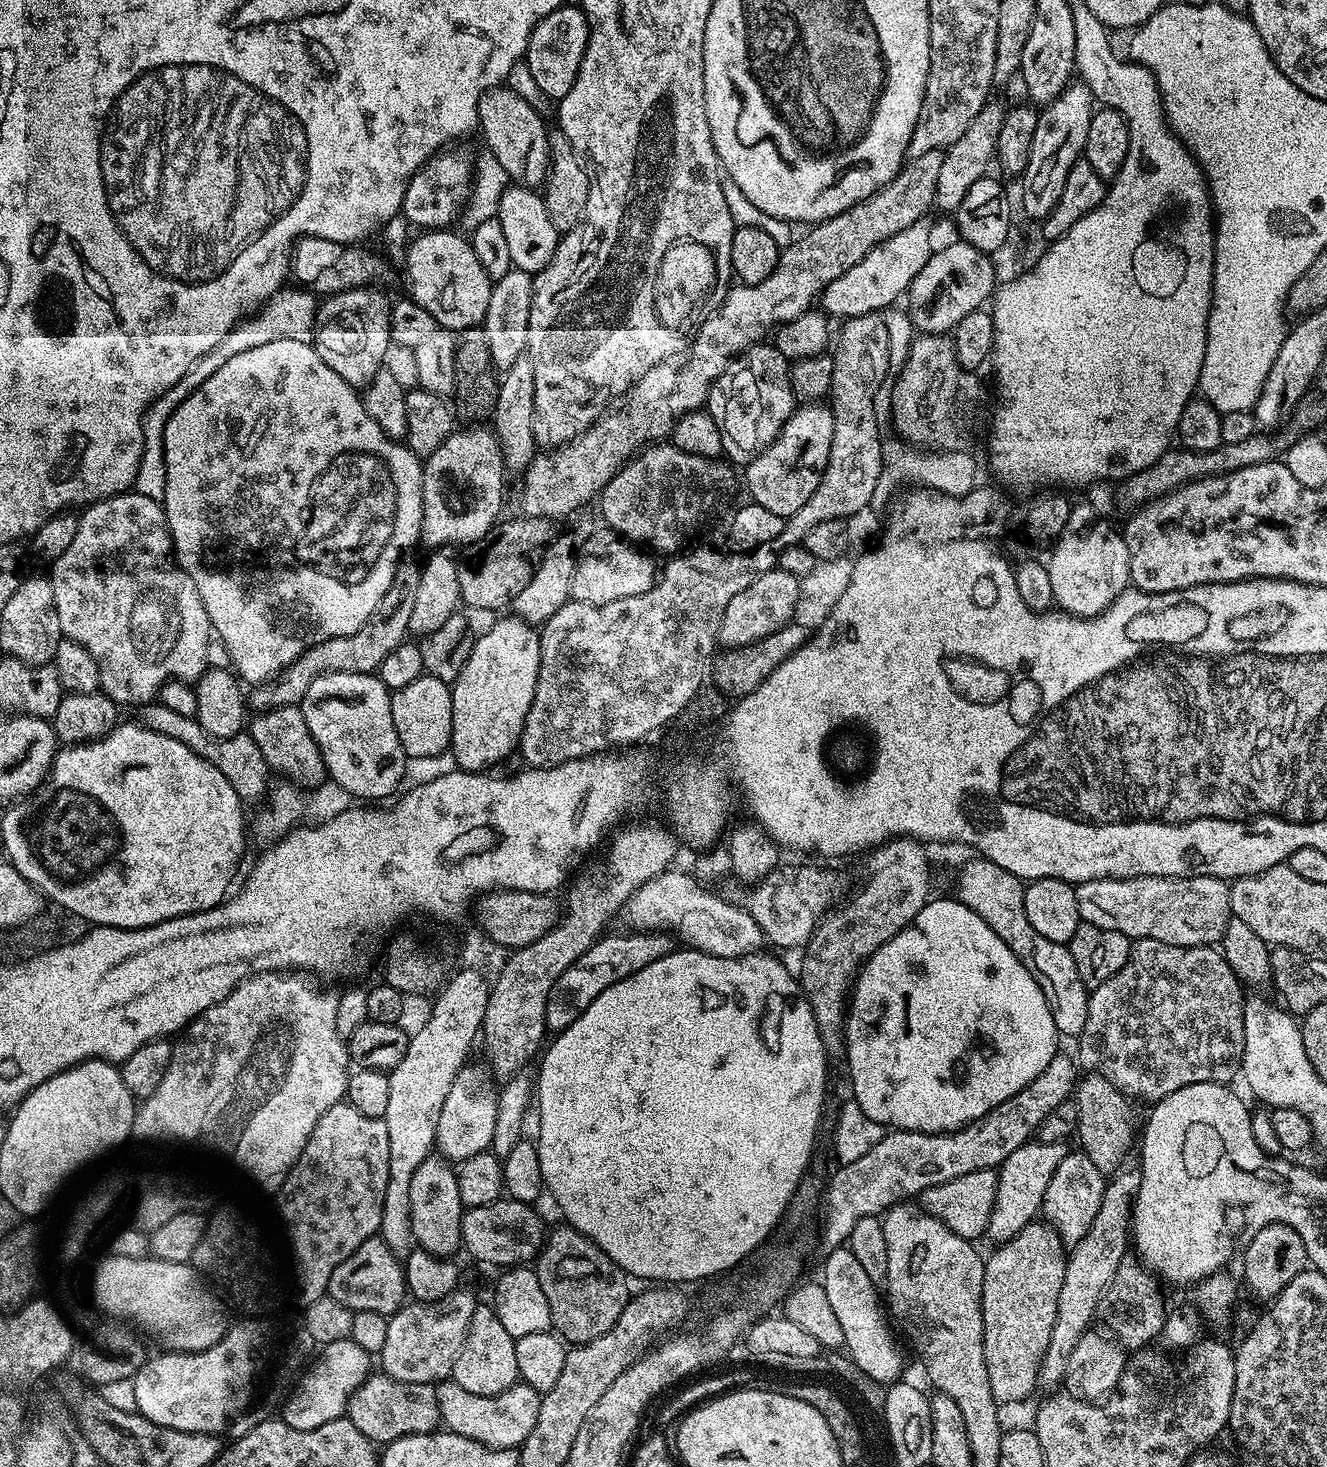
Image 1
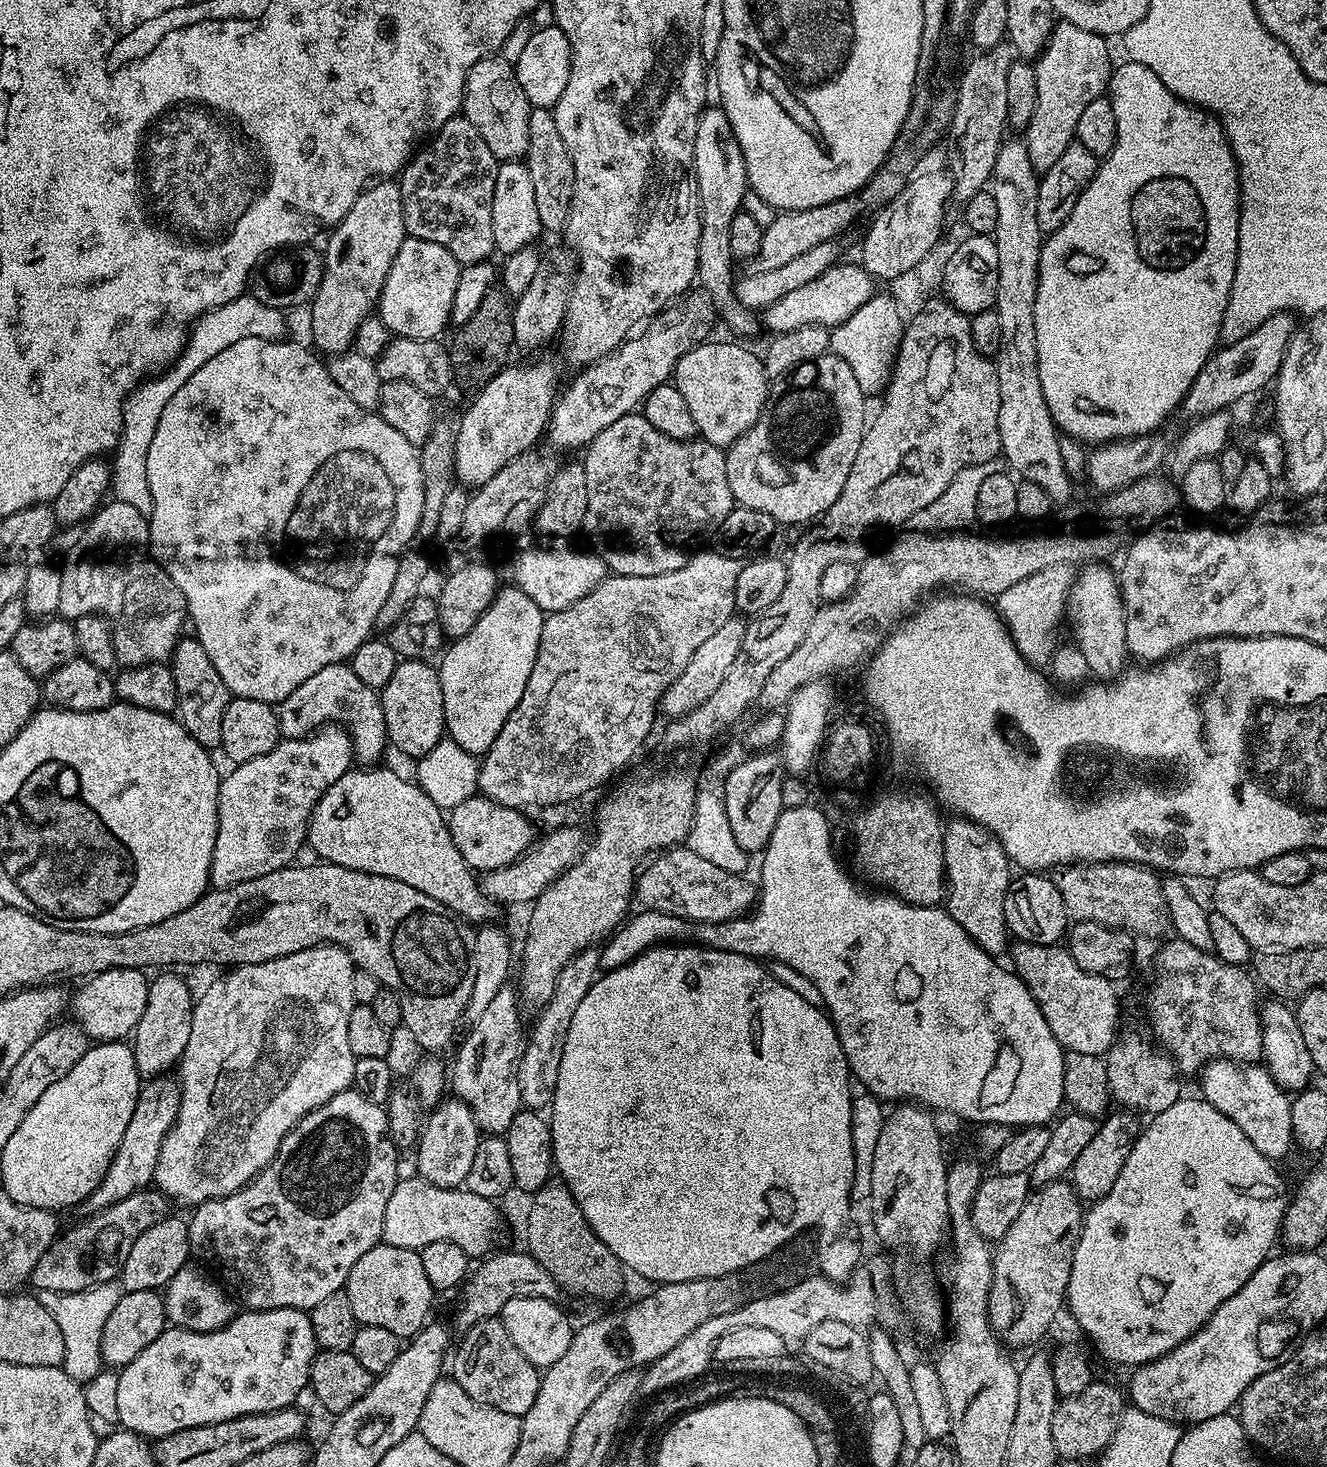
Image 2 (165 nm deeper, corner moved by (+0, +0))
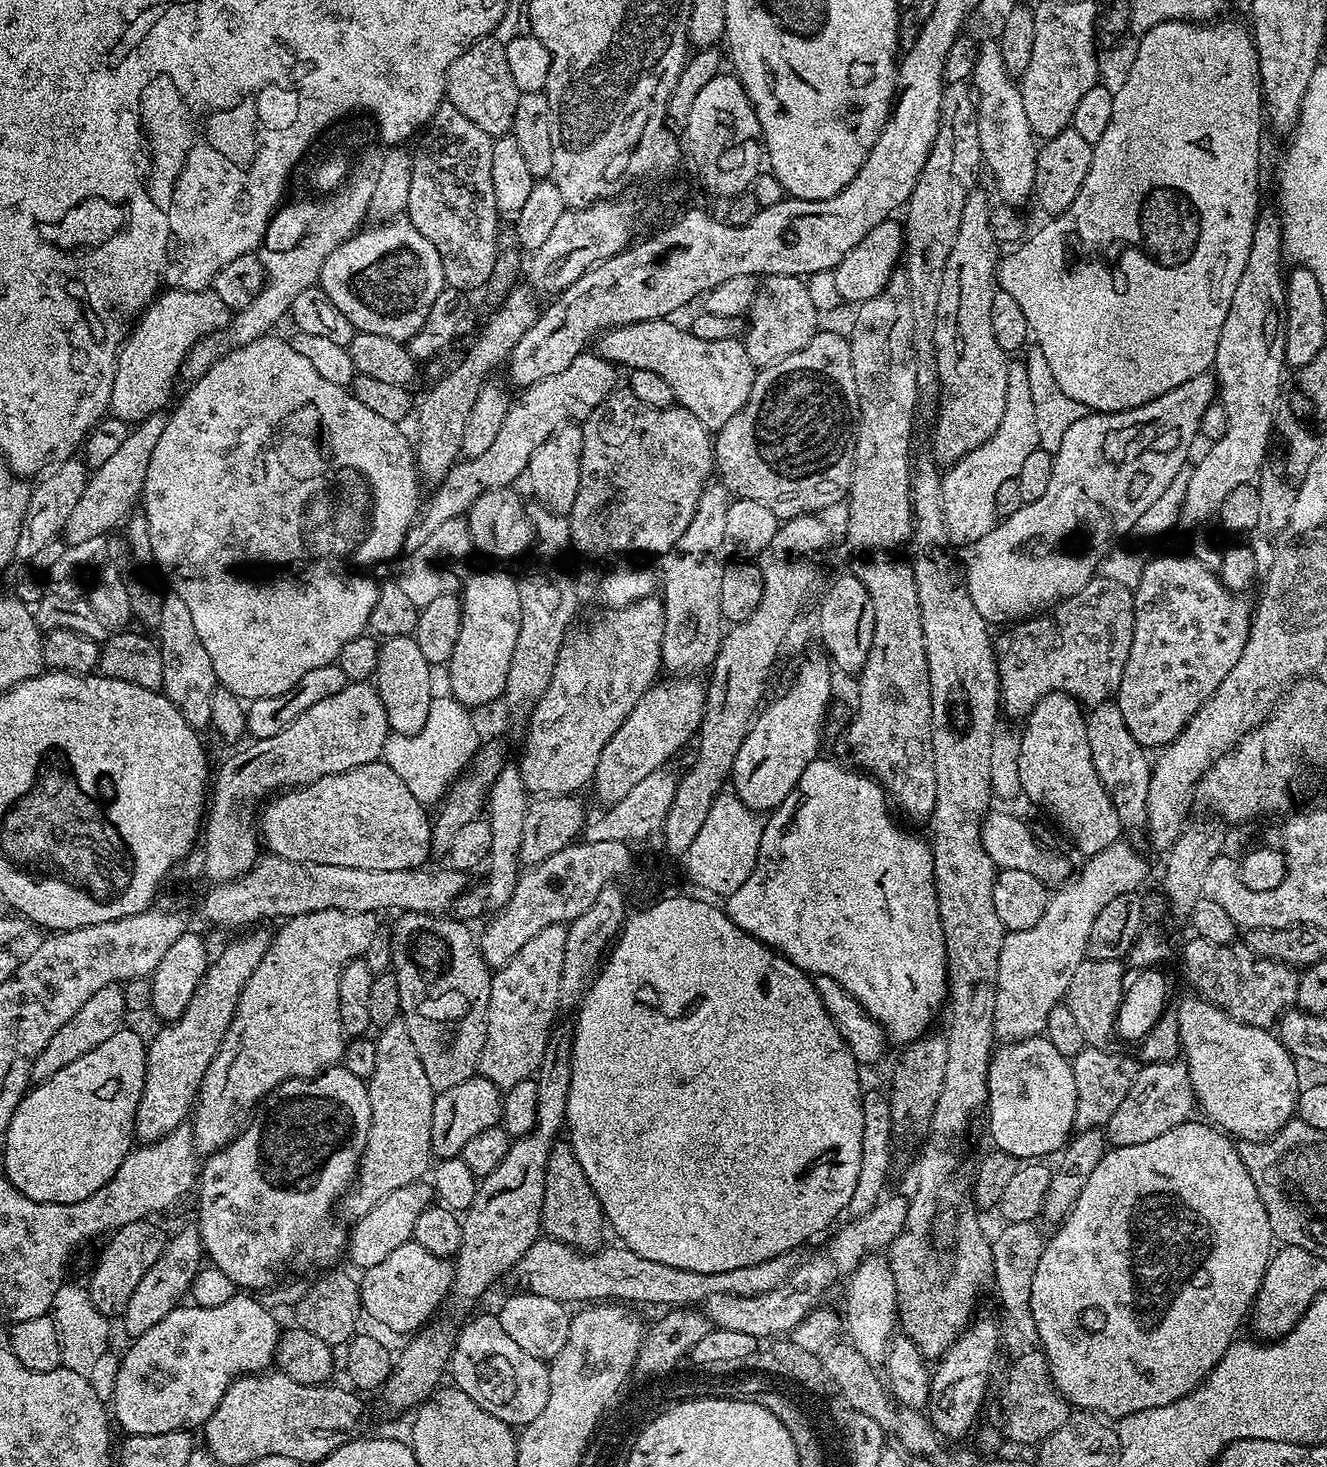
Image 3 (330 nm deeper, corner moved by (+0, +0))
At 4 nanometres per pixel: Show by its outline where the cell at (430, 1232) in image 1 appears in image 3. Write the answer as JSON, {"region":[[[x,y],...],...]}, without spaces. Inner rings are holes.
{"region":[[[479,1074],[466,1078],[466,1082],[458,1082],[458,1086],[450,1086],[450,1090],[436,1092],[434,1102],[434,1118],[430,1122],[430,1142],[432,1155],[437,1161],[459,1157],[462,1146],[474,1138],[474,1134],[482,1134],[482,1130],[497,1127],[502,1120],[502,1092],[496,1084]]]}

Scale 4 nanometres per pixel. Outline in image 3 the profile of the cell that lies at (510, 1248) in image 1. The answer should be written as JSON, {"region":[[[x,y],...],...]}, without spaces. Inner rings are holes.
{"region":[[[417,1182],[410,1186],[402,1186],[402,1190],[394,1190],[394,1194],[386,1194],[378,1206],[374,1206],[364,1216],[355,1221],[350,1228],[350,1235],[346,1240],[346,1256],[357,1264],[360,1270],[370,1266],[378,1266],[382,1258],[387,1258],[391,1252],[398,1250],[414,1234],[414,1222],[418,1222],[418,1214],[426,1210],[433,1203],[433,1186],[428,1182]]]}

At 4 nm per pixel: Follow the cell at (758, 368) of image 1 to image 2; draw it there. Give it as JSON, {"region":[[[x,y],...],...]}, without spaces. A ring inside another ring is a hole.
{"region":[[[712,343],[699,344],[694,350],[682,354],[674,369],[674,383],[682,398],[686,398],[697,433],[706,442],[727,450],[736,439],[749,432],[764,413],[770,377],[764,370],[763,359],[743,348],[740,345],[743,343]]]}

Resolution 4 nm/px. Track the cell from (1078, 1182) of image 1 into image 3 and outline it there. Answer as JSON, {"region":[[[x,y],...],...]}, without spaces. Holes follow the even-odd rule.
{"region":[[[1179,1059],[1145,1063],[1134,1078],[1134,1086],[1130,1086],[1130,1091],[1118,1105],[1118,1110],[1114,1110],[1114,1118],[1110,1118],[1106,1125],[1107,1143],[1112,1148],[1121,1148],[1150,1142],[1153,1138],[1158,1138],[1158,1134],[1166,1134],[1166,1130],[1174,1130],[1174,1126],[1189,1119],[1193,1115],[1195,1104],[1196,1095],[1187,1064]]]}

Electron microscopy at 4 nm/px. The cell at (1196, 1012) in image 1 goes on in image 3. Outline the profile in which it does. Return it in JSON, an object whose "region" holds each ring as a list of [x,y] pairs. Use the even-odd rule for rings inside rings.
{"region":[[[1192,938],[1184,948],[1184,976],[1195,995],[1209,1000],[1246,1026],[1271,1029],[1296,1004],[1297,969],[1255,956],[1243,942],[1215,945]]]}

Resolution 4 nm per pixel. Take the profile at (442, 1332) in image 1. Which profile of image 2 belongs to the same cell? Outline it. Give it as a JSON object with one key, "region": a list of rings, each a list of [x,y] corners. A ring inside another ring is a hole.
{"region":[[[527,1250],[499,1252],[489,1255],[481,1263],[485,1264],[477,1272],[475,1269],[463,1285],[464,1305],[456,1312],[456,1324],[460,1330],[467,1330],[478,1322],[499,1317],[502,1306],[506,1306],[510,1298],[529,1296],[530,1298],[556,1300],[561,1295],[560,1285],[554,1282],[554,1278],[550,1278],[550,1274],[546,1274],[546,1266],[539,1264]]]}

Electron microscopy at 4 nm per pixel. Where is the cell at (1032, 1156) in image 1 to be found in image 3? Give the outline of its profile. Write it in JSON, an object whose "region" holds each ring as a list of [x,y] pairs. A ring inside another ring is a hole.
{"region":[[[1086,1046],[1076,1056],[1071,1057],[1076,1091],[1076,1109],[1074,1110],[1073,1129],[1085,1132],[1091,1128],[1103,1129],[1114,1118],[1114,1110],[1126,1098],[1134,1078],[1140,1073],[1141,1065],[1136,1064],[1132,1056],[1119,1056],[1116,1050],[1105,1050]]]}

